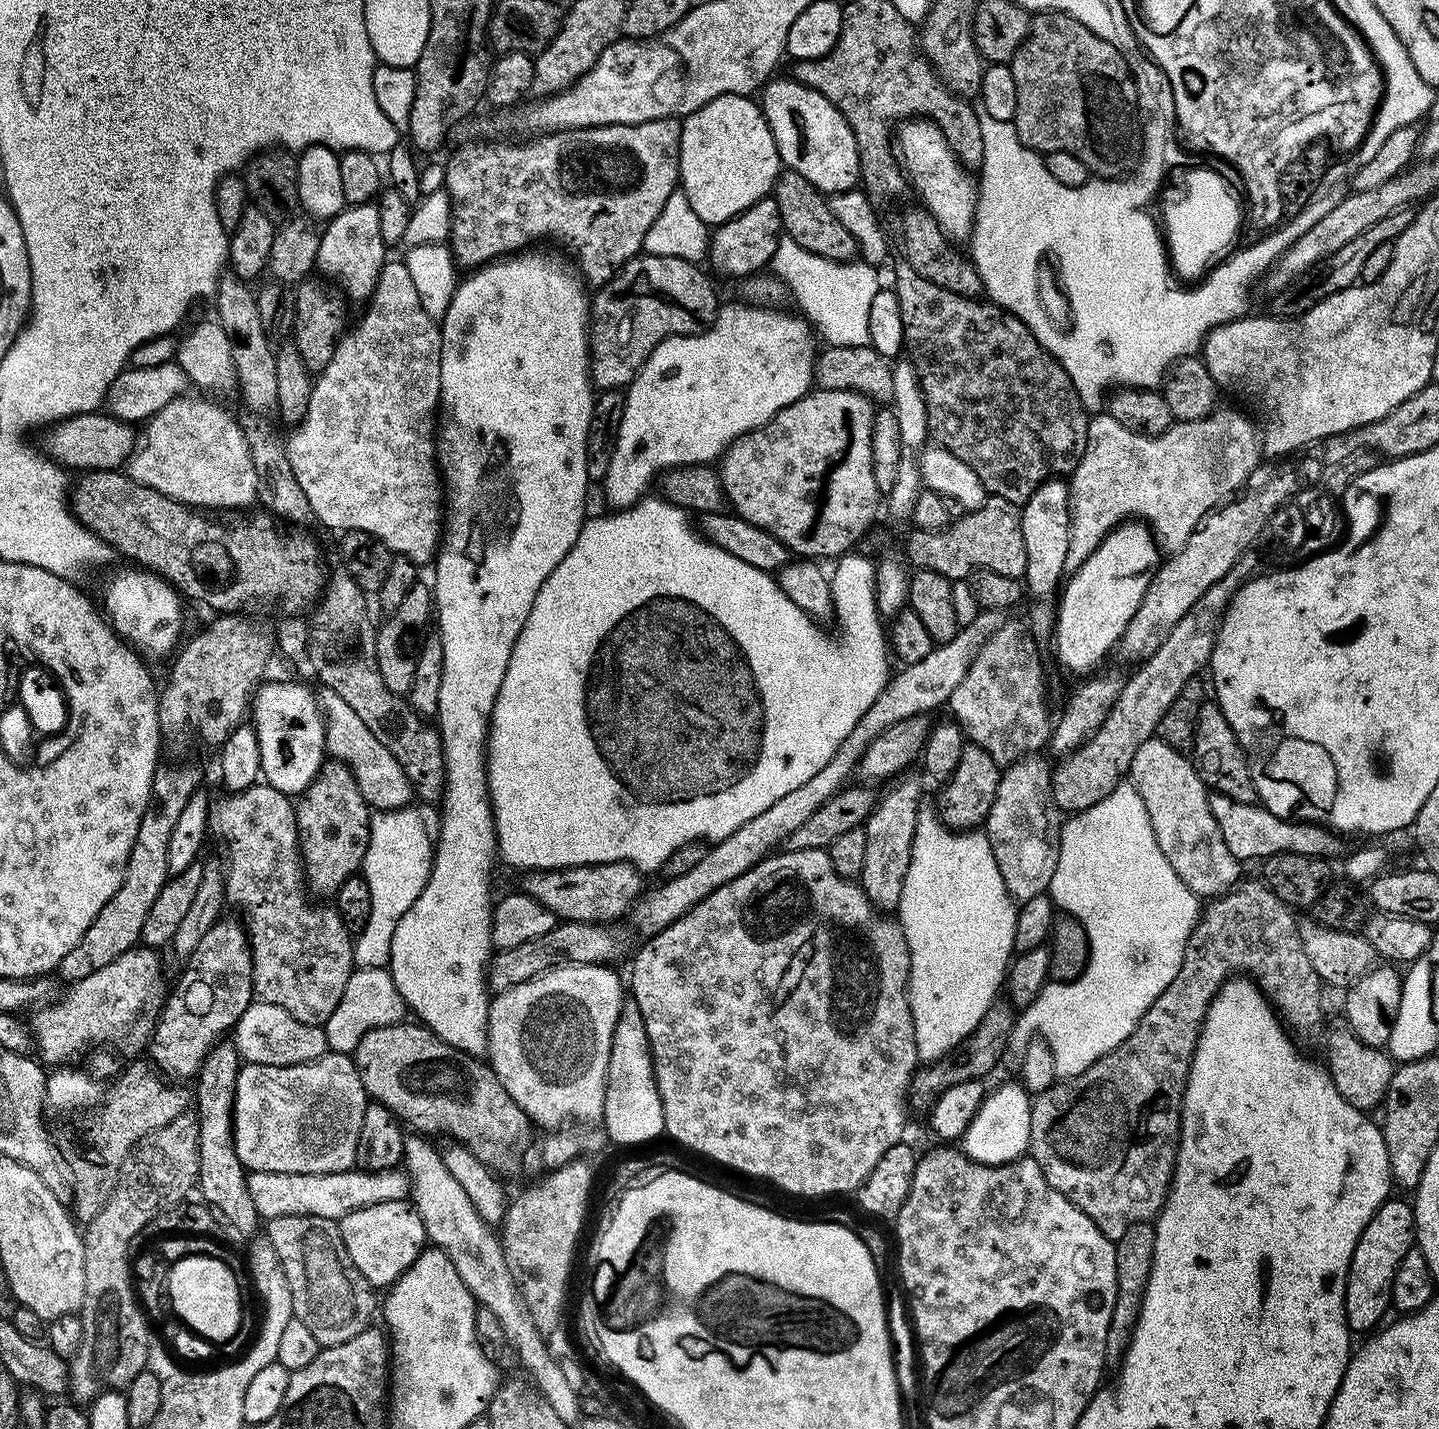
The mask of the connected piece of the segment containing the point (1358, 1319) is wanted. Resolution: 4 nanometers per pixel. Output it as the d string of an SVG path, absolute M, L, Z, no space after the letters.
M1395 1198L1385 1200L1384 1205L1368 1220L1350 1258L1344 1313L1353 1333L1371 1333L1381 1323L1379 1320L1390 1312L1394 1274L1398 1274L1398 1262L1406 1258L1406 1254L1415 1244L1416 1213L1413 1205L1409 1201L1407 1204L1406 1201Z

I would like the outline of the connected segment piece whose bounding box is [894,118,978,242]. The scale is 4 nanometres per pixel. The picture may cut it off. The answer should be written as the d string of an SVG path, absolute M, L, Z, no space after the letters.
M913 118L899 125L894 142L899 163L911 187L913 184L917 194L924 199L923 207L936 221L937 227L953 241L967 241L972 234L972 224L976 221L978 184L973 173L965 168L959 156L954 154L940 127L930 120Z

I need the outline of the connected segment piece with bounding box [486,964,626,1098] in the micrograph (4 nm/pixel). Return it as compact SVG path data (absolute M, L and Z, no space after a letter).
M562 964L559 968L551 968L549 972L543 972L542 975L534 980L528 980L525 984L513 984L507 988L505 992L495 993L491 997L488 1005L488 1051L486 1053L487 1063L493 1072L502 1082L502 1086L506 1090L506 1094L510 1094L510 1098L520 1098L520 1082L514 1082L518 1078L514 1078L514 1068L520 1066L520 1022L524 1020L530 1004L550 992L566 992L572 994L576 998L580 998L592 1014L598 1014L598 1028L606 1034L610 1024L618 1022L618 1014L626 999L626 988L620 985L620 980L609 969L611 967L603 964Z

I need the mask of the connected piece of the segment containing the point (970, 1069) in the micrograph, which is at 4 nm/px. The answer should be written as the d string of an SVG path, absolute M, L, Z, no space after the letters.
M997 999L988 1008L988 1013L982 1018L982 1022L960 1043L958 1051L947 1062L936 1062L931 1066L919 1069L911 1078L910 1096L914 1101L935 1101L937 1096L945 1092L952 1084L961 1084L967 1080L980 1080L987 1072L996 1068L996 1063L1007 1053L1012 1039L1012 1030L1016 1026L1018 1016L1012 1004L1007 999Z

